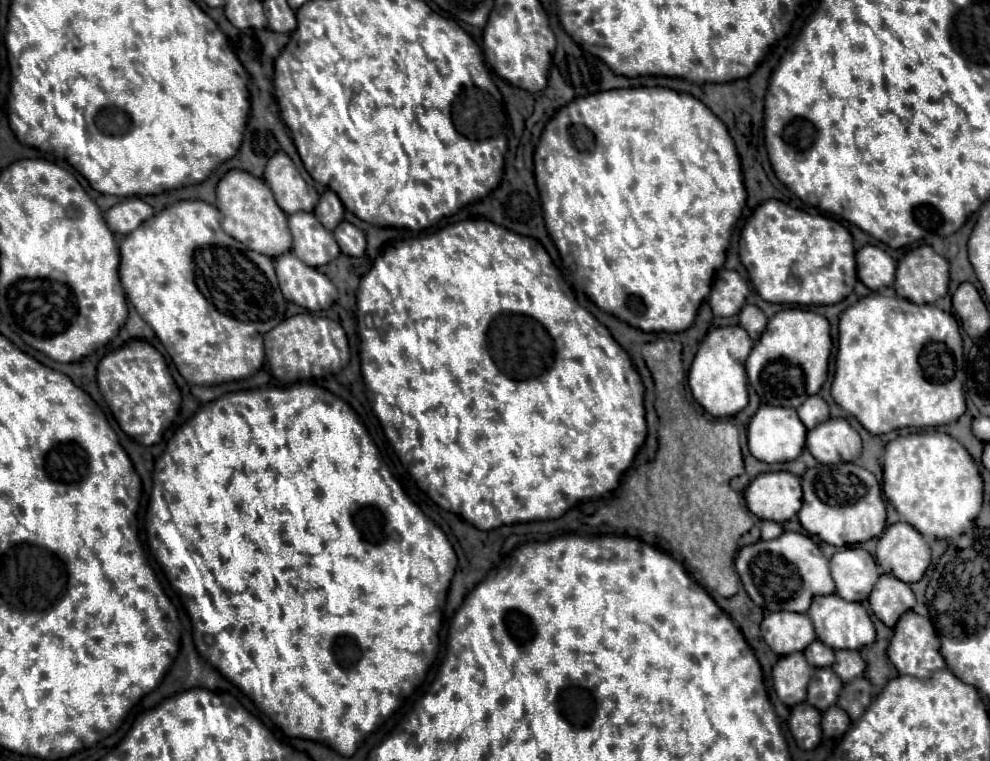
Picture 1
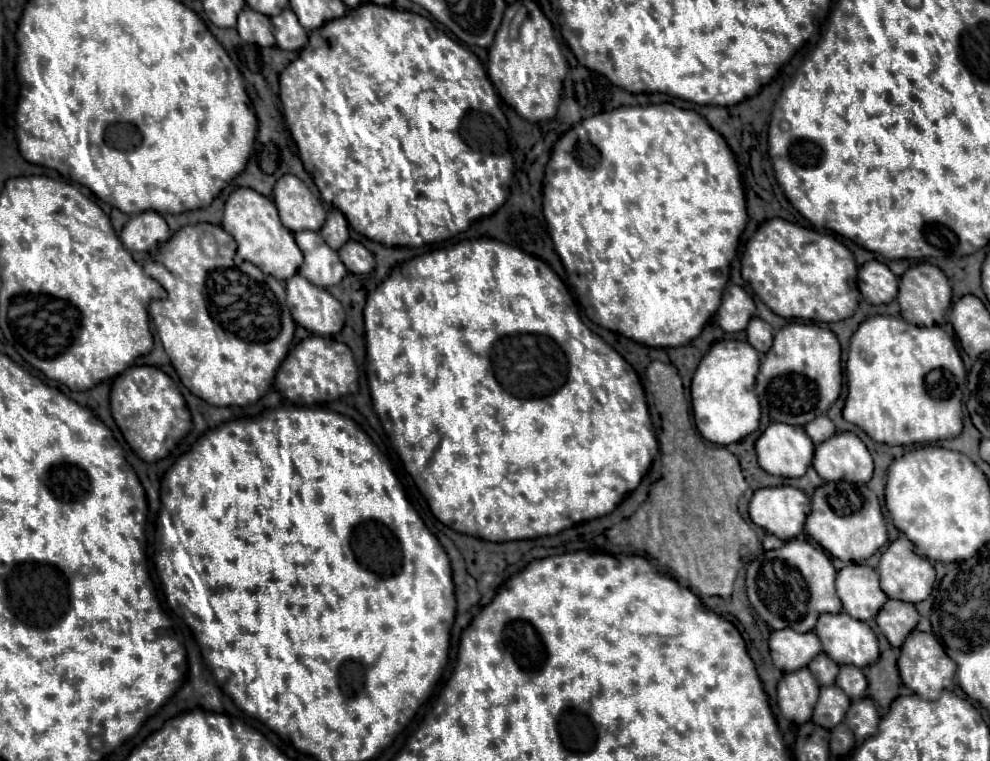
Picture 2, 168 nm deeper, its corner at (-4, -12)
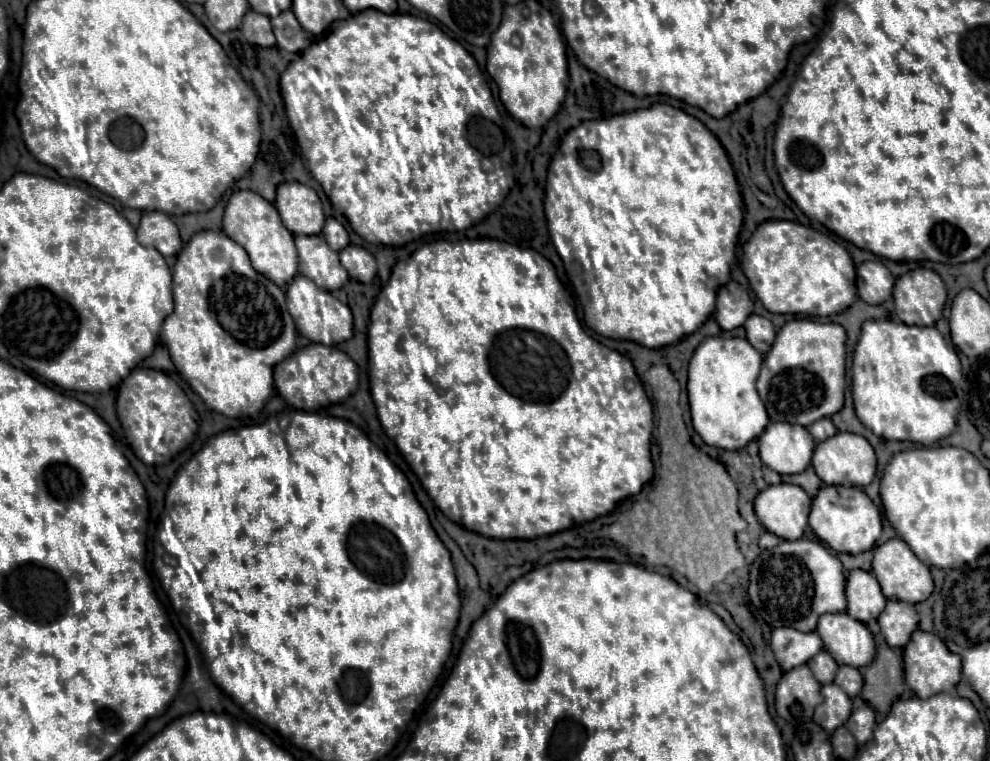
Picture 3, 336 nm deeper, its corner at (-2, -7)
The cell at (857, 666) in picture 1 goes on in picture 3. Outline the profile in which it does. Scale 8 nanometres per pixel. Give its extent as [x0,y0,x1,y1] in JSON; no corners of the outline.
[835,666,863,698]

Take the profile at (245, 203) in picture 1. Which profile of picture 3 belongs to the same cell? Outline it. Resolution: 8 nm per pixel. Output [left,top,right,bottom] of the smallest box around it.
[223,190,297,288]

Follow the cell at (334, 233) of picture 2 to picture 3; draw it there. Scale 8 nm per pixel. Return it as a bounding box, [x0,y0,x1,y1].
[323,218,349,252]

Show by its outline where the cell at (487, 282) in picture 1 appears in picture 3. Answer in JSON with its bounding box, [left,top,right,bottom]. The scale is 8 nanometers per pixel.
[369,238,653,538]

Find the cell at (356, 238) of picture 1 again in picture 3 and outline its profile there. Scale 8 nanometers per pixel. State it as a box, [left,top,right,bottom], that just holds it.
[339,244,377,284]

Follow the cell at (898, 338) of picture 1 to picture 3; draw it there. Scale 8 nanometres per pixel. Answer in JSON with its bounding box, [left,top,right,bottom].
[853,320,961,446]

